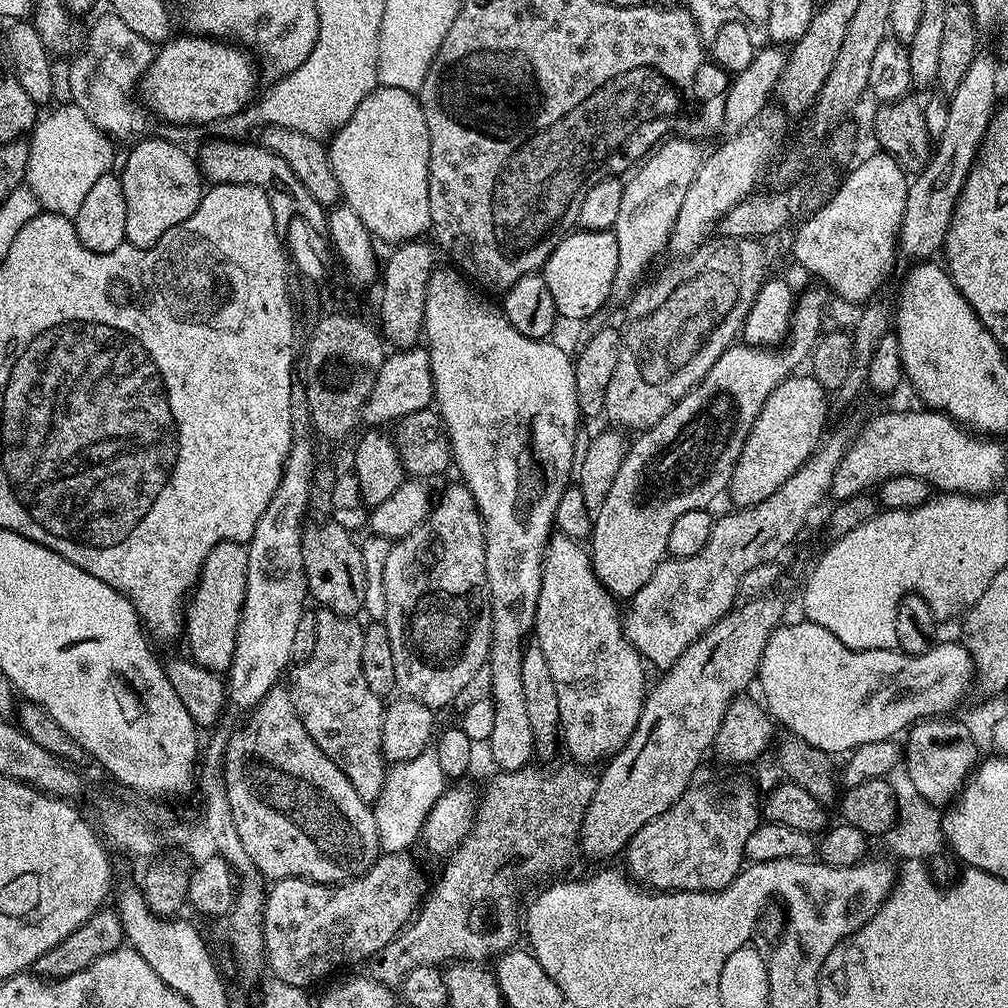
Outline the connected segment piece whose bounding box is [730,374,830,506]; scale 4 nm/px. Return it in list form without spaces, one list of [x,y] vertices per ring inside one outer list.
[[[811,374],[800,375],[786,377],[766,398],[732,471],[733,505],[747,506],[770,498],[820,447],[829,427],[830,396]]]

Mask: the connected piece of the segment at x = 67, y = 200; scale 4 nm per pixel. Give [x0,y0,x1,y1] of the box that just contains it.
[25,102,116,218]

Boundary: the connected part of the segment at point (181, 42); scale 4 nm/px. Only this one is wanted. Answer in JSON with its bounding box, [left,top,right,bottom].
[140,35,257,124]

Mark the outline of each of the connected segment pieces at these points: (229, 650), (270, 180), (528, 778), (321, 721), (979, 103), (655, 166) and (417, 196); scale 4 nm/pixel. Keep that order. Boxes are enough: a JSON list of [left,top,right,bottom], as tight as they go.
[[184,541,248,674],[198,140,325,230],[370,762,597,986],[290,610,386,802],[898,54,998,262],[612,138,700,301],[327,86,432,246]]

